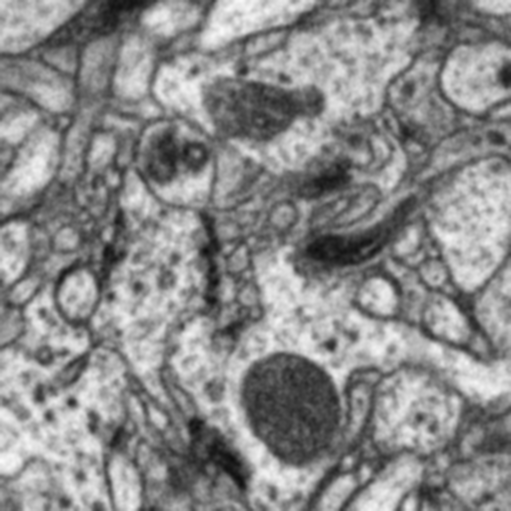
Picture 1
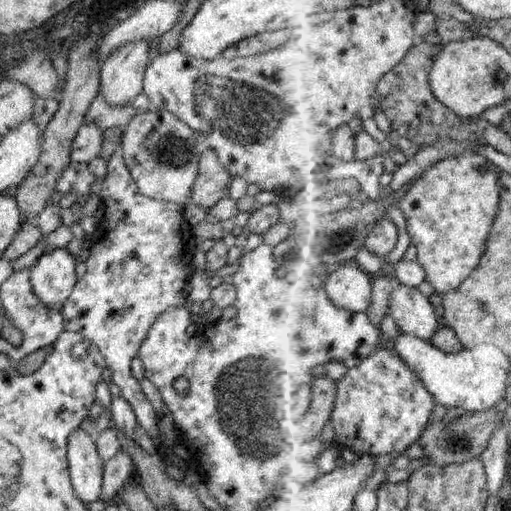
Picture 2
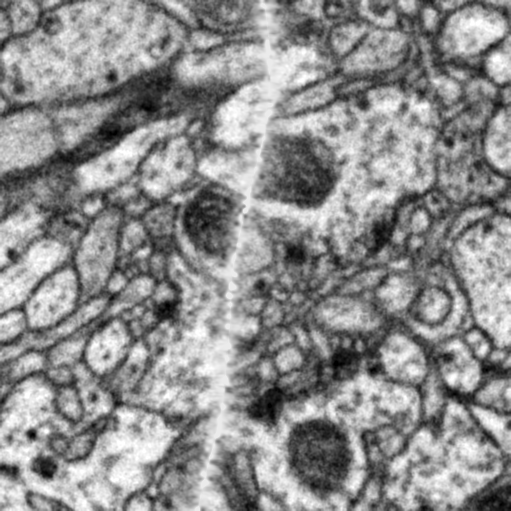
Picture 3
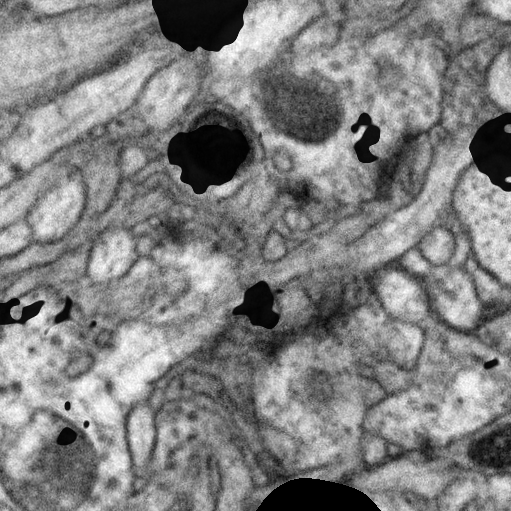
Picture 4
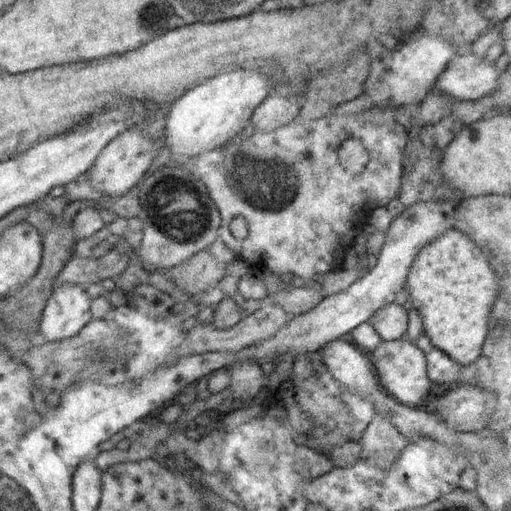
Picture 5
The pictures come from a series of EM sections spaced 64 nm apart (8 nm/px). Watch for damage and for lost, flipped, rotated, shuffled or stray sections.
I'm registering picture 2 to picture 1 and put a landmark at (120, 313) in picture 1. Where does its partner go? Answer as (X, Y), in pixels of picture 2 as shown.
(93, 301)

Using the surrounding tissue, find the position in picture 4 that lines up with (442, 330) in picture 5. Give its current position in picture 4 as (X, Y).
(490, 253)

